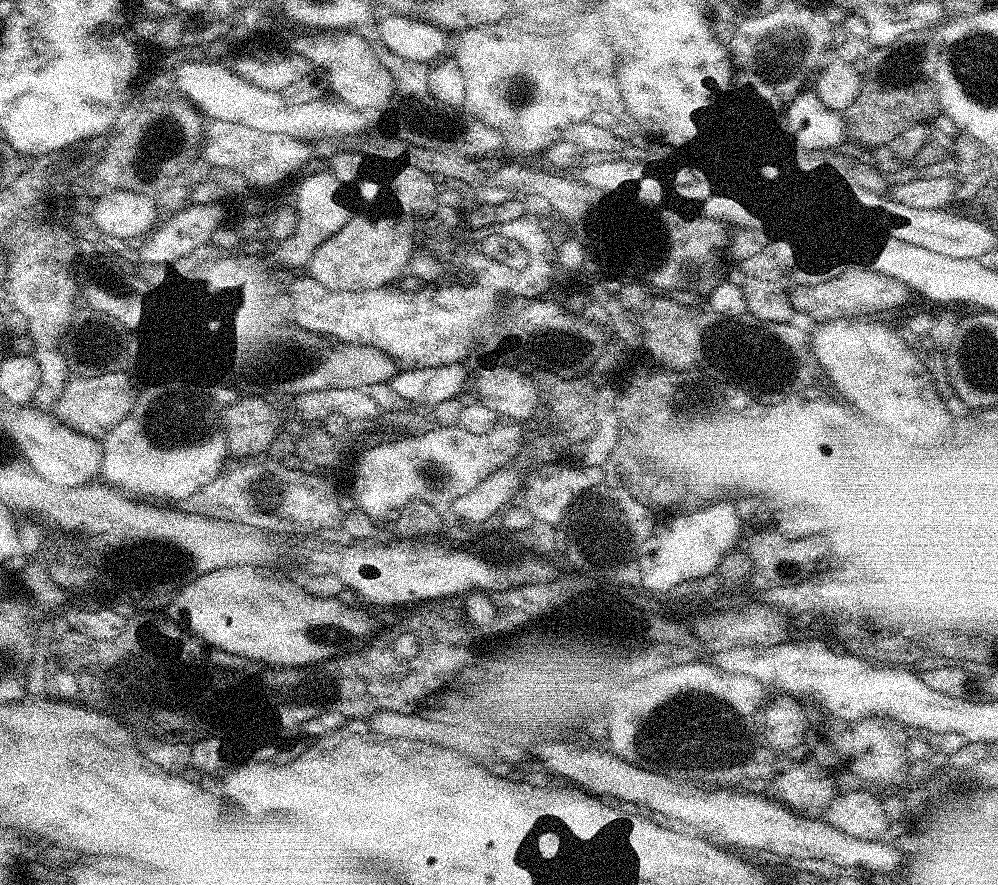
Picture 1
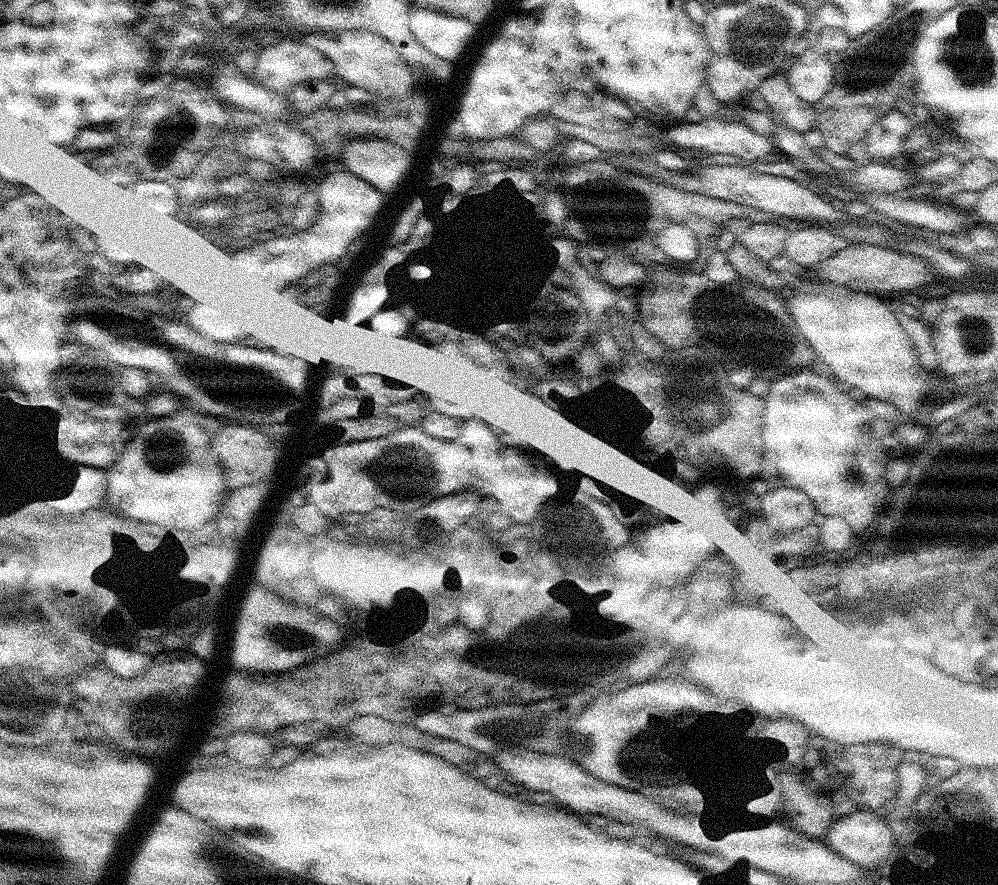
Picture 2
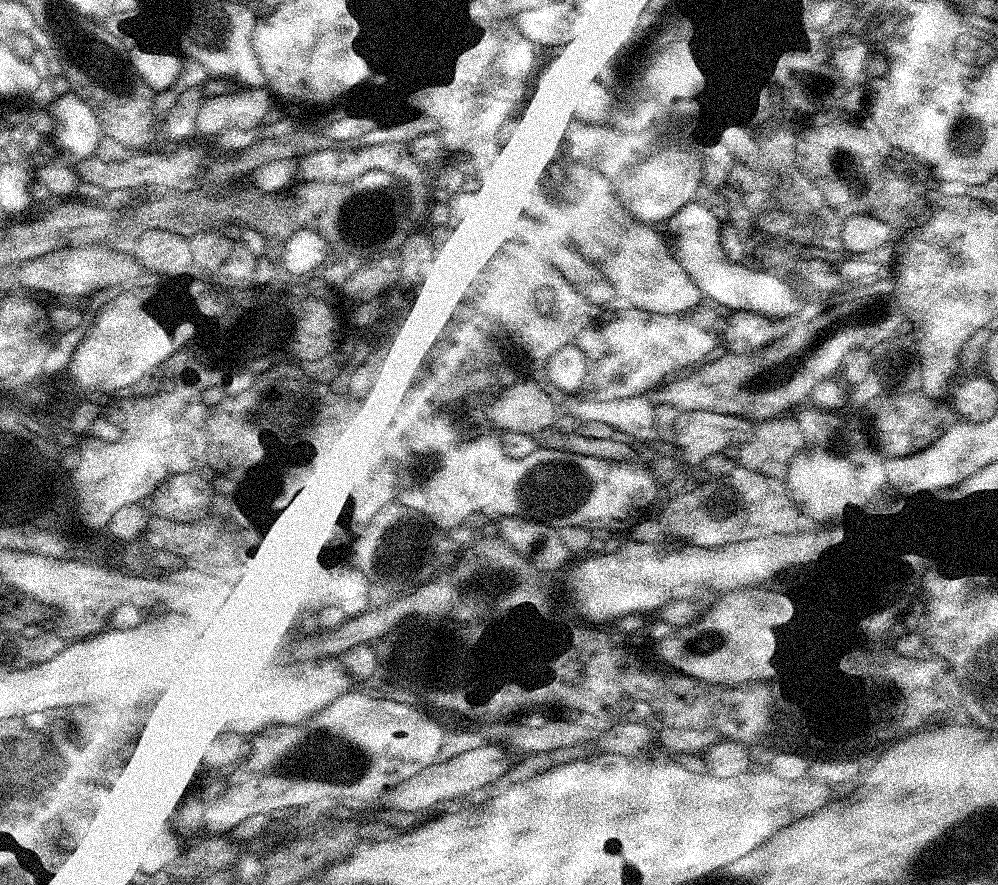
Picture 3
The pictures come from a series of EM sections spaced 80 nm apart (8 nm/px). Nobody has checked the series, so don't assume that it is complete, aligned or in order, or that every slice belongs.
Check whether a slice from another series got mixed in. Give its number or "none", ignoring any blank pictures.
none

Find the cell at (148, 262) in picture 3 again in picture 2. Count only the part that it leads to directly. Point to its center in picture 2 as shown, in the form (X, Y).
(810, 247)

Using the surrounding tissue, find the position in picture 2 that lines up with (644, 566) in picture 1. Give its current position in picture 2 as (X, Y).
(618, 572)

